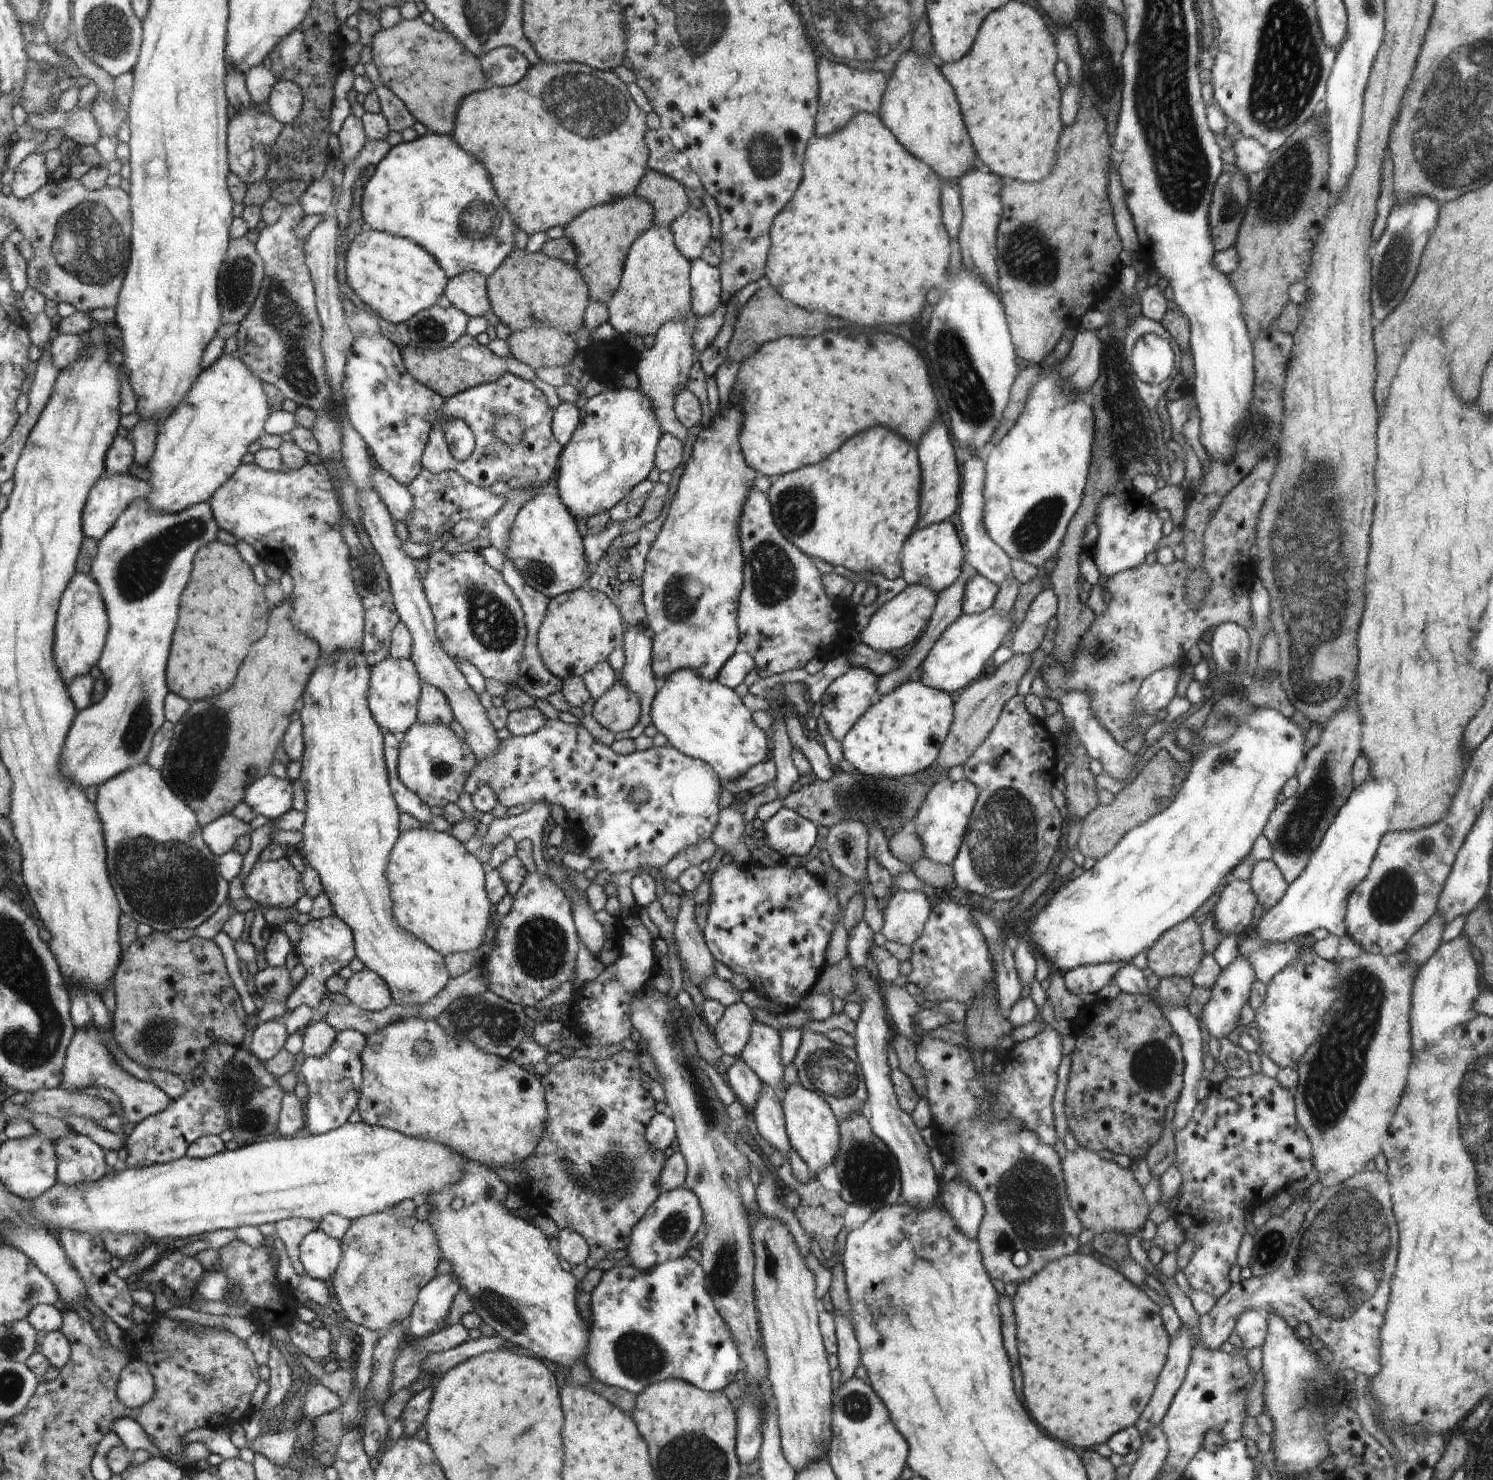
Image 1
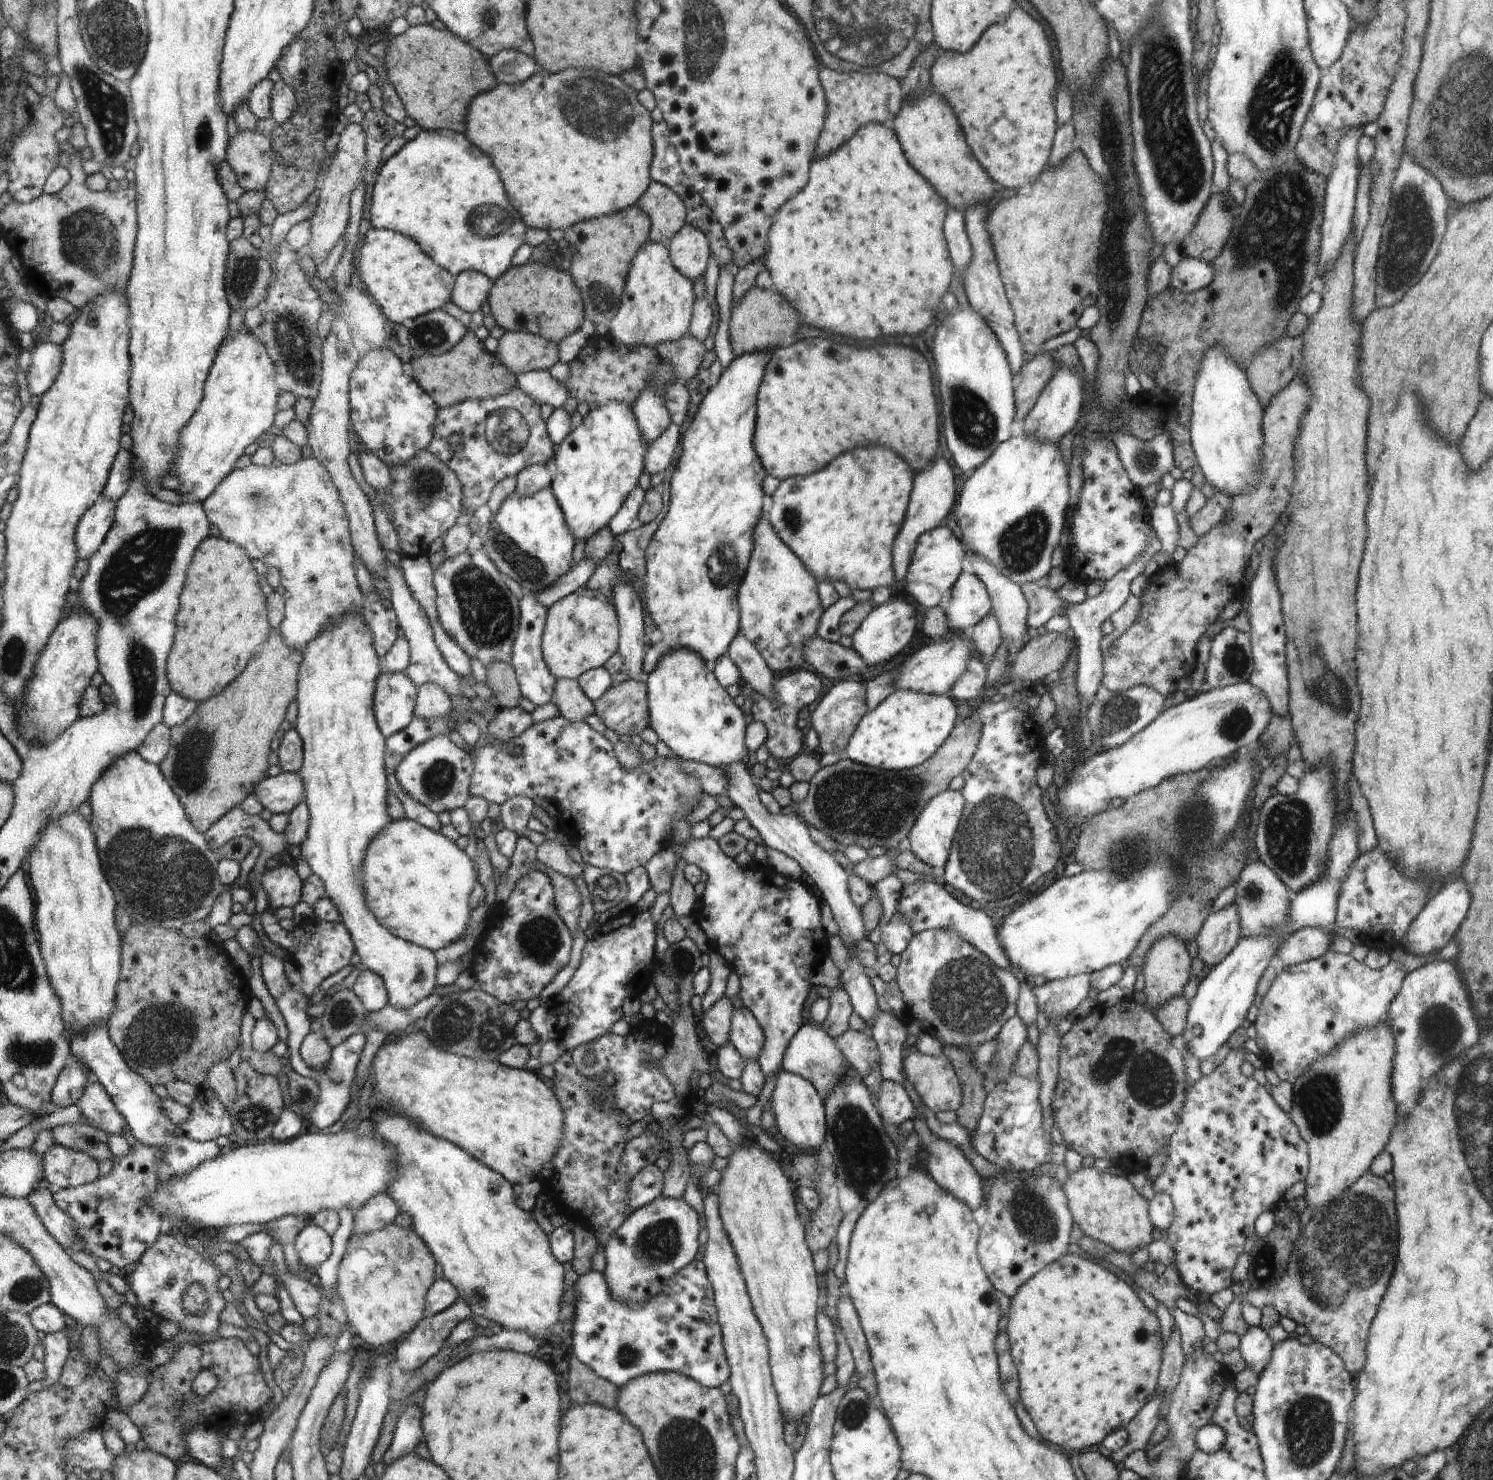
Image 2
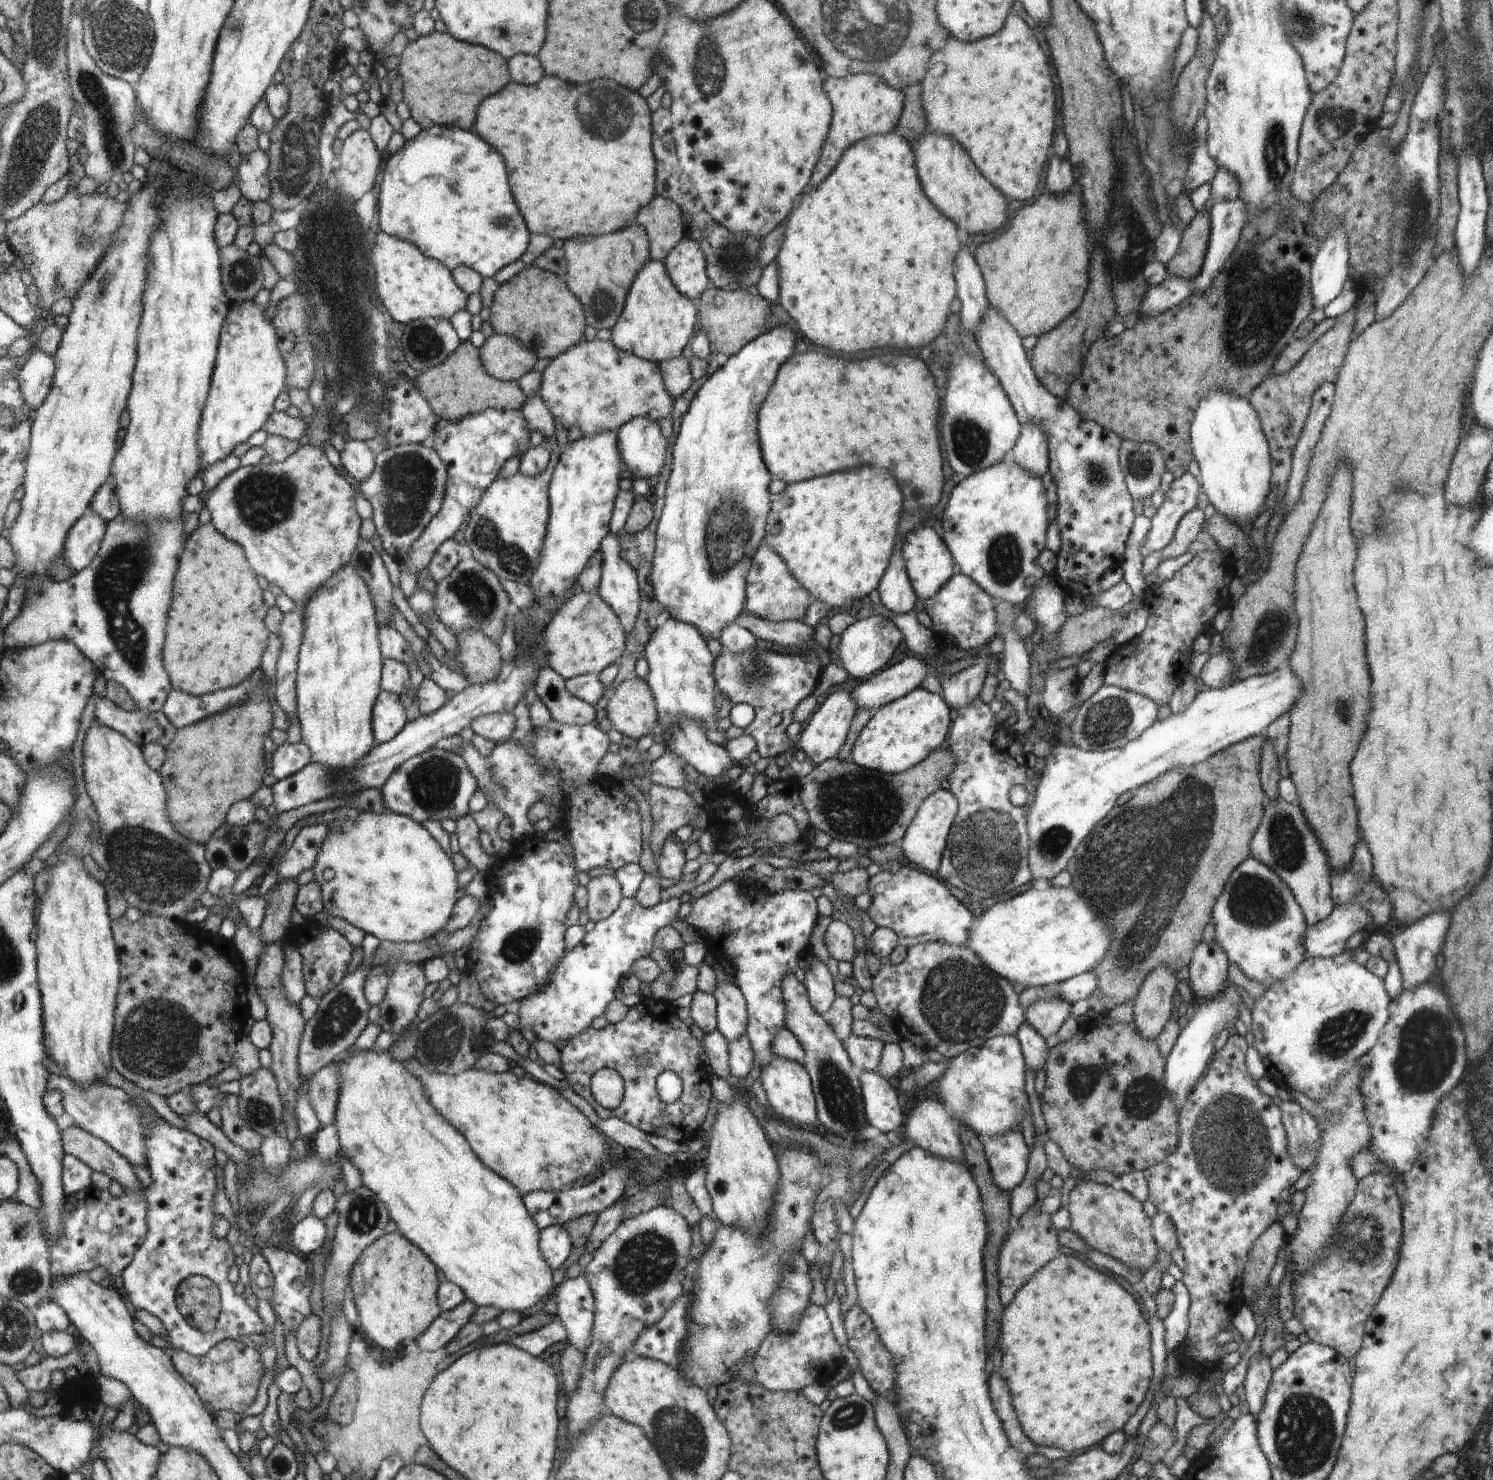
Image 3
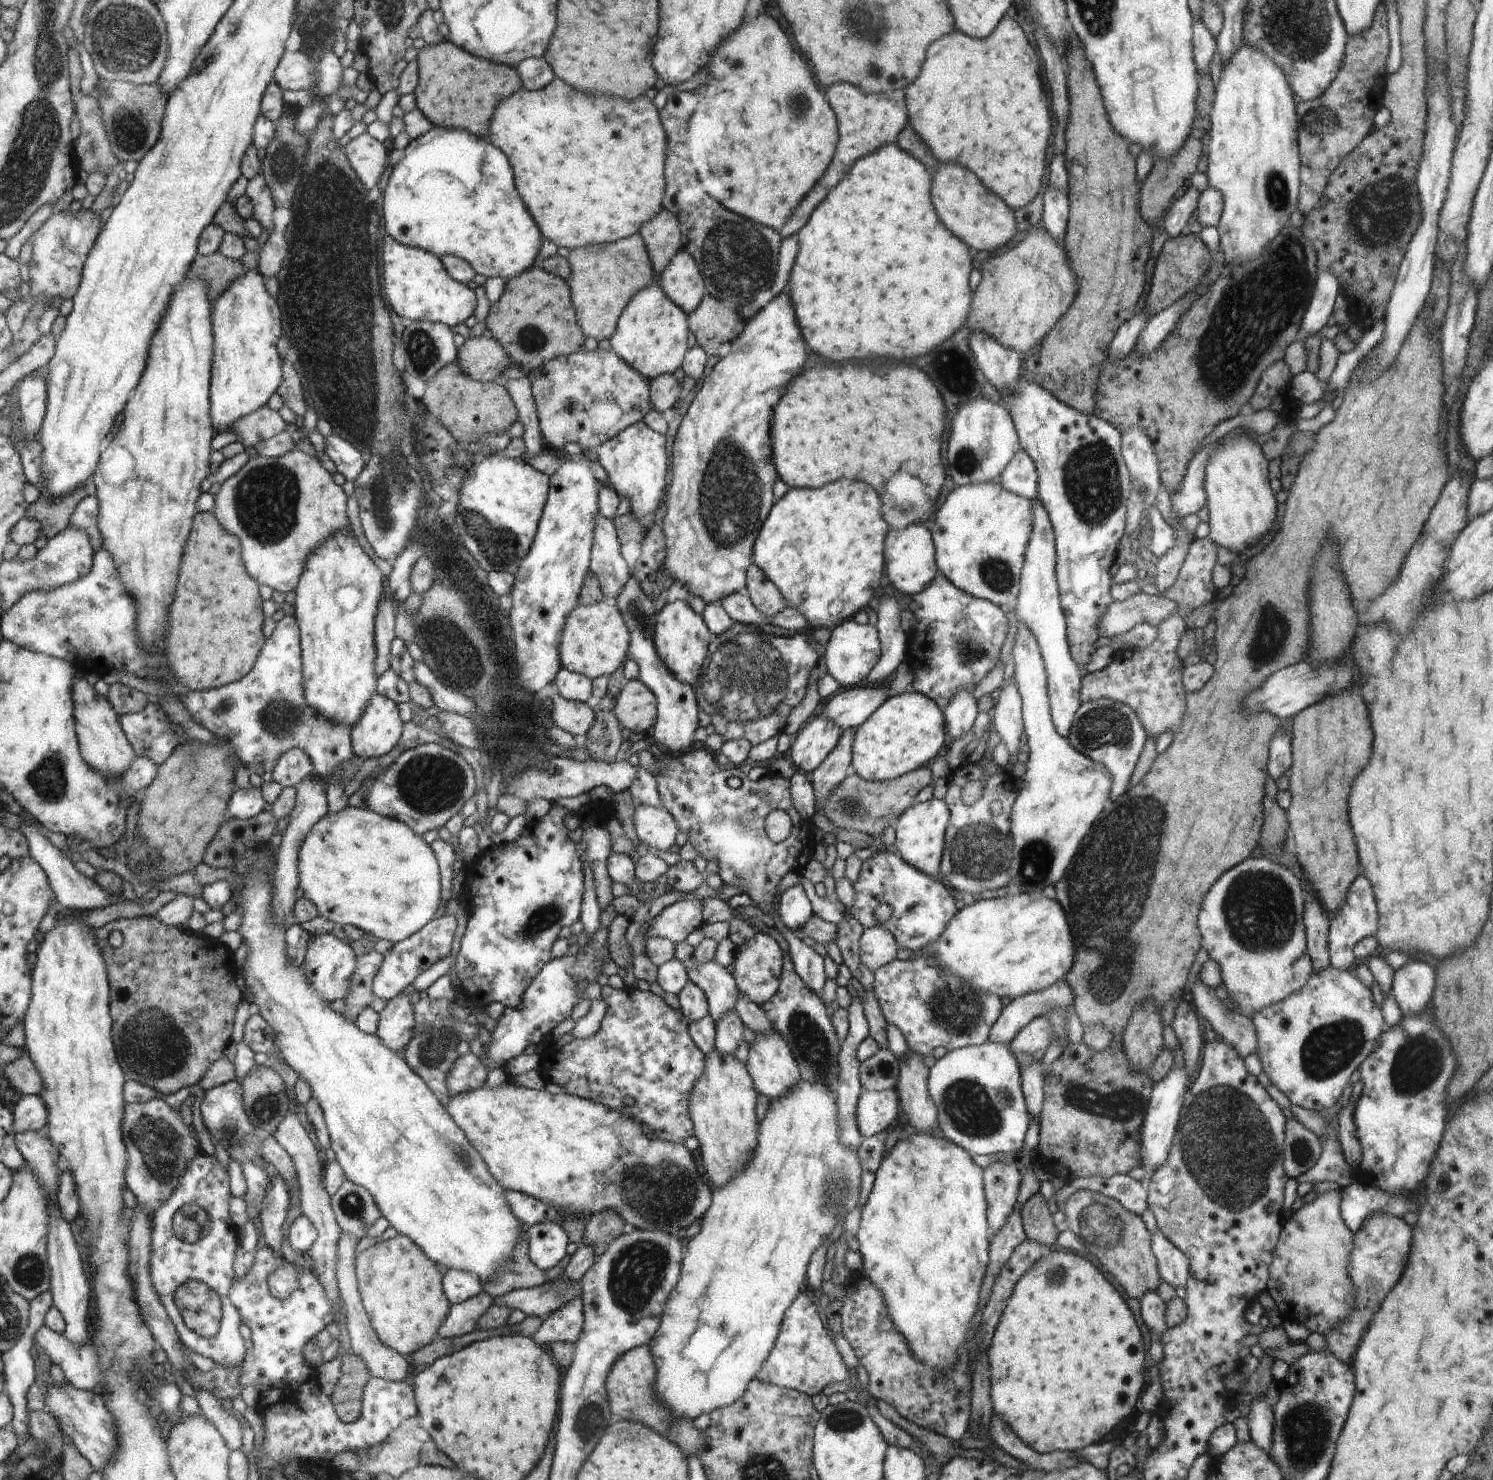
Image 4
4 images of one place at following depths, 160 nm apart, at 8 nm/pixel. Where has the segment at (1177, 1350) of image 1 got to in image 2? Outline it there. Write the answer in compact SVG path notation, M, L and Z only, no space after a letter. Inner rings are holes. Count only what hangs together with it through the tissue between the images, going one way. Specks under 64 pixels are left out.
M1155 1394L1153 1399L1139 1410L1138 1416L1125 1426L1129 1434L1128 1442L1119 1451L1114 1451L1109 1455L1114 1464L1124 1461L1134 1450L1144 1450L1144 1447L1149 1444L1152 1432L1162 1418L1160 1415L1162 1403L1163 1399Z

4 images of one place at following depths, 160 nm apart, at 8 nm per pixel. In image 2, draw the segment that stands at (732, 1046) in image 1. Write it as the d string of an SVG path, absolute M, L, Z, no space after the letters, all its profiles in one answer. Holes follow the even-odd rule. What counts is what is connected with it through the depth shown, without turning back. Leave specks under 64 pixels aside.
M724 996L716 1000L707 1011L703 1011L702 1026L717 1047L726 1045L730 1041L734 1010L729 998Z

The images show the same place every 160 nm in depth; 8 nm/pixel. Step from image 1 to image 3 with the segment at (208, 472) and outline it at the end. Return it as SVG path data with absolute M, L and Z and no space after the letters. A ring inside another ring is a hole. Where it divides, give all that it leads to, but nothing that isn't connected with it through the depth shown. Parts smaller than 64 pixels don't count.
M252 300L238 304L239 307L231 306L223 326L211 396L208 399L201 424L199 445L204 471L210 464L216 464L217 460L224 460L236 444L246 442L250 434L263 428L264 424L270 420L274 402L284 388L284 380L287 380L287 376L284 376L284 364L282 364L283 355L278 347L278 332L264 315L265 309L260 308Z

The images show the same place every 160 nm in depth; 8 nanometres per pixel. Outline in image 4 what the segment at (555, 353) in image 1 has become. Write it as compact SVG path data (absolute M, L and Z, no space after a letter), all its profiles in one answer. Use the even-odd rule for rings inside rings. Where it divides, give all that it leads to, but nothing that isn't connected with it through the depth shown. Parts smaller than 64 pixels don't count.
M488 333L466 339L461 349L457 351L457 360L470 378L481 383L493 381L506 366L512 365L510 355L504 350L504 346Z

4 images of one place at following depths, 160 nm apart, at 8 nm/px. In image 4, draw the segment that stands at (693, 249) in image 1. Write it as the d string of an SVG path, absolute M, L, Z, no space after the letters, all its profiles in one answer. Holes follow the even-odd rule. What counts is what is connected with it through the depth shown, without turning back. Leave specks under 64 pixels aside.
M684 250L676 253L674 260L659 276L658 282L668 298L672 298L688 314L702 304L705 282L690 253Z

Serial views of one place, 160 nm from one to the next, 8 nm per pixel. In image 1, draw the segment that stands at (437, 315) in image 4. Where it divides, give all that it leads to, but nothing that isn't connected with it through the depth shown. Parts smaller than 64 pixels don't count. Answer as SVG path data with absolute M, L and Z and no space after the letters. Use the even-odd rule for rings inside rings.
M365 228L351 242L345 267L347 282L362 302L395 325L430 308L447 288L446 271L428 251L411 239L372 228Z

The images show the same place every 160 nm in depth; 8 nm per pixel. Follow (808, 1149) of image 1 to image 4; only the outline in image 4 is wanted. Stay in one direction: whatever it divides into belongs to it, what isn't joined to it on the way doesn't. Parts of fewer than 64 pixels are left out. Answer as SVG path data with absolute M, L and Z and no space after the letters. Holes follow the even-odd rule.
M776 1031L758 1033L755 1036L754 1042L749 1044L745 1065L754 1079L756 1090L771 1099L786 1097L796 1085L802 1082L802 1074L800 1074L795 1055L791 1053L790 1047L784 1042L781 1034Z

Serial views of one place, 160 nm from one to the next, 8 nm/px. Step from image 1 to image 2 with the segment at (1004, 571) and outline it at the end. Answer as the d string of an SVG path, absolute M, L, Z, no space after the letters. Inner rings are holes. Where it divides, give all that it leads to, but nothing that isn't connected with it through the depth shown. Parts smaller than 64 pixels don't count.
M969 550L968 560L974 568L974 574L978 578L983 579L984 586L990 592L991 597L991 612L990 614L996 617L998 621L1001 637L1006 640L1008 646L1010 659L1025 645L1024 634L1026 634L1027 618L1029 615L1029 604L1025 599L1024 593L1012 579L1009 579L990 562L978 555L975 555Z

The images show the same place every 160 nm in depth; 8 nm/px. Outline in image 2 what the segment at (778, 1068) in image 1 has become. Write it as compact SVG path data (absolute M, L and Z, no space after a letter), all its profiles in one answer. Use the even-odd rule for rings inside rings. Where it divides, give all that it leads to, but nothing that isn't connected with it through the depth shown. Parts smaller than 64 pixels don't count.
M746 1007L735 1008L731 1022L730 1042L746 1060L757 1060L762 1056L766 1034L755 1015Z

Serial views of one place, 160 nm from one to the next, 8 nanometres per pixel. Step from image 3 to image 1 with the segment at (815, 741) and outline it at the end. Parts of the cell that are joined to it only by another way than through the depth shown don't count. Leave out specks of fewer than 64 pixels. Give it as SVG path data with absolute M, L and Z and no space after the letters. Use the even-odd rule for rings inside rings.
M850 667L850 669L836 678L821 696L820 704L817 706L817 715L821 715L832 734L834 740L840 742L851 729L858 724L858 720L875 704L880 696L878 694L878 682L880 676L874 674L864 667Z

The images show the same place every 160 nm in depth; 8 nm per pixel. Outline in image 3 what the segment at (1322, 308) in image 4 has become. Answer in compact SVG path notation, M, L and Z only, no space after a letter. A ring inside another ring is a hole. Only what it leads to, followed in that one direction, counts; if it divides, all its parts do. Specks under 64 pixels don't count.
M1337 227L1320 244L1311 262L1313 309L1326 308L1340 292L1349 276L1347 234Z

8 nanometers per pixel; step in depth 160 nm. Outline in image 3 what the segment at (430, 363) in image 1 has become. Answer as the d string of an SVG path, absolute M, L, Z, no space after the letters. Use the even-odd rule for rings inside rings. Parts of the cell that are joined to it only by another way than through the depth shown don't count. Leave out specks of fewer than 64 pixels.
M470 340L462 341L456 350L439 365L418 374L414 385L420 390L434 414L447 421L459 421L486 409L518 411L527 401L517 381L503 381L486 372L476 348Z

